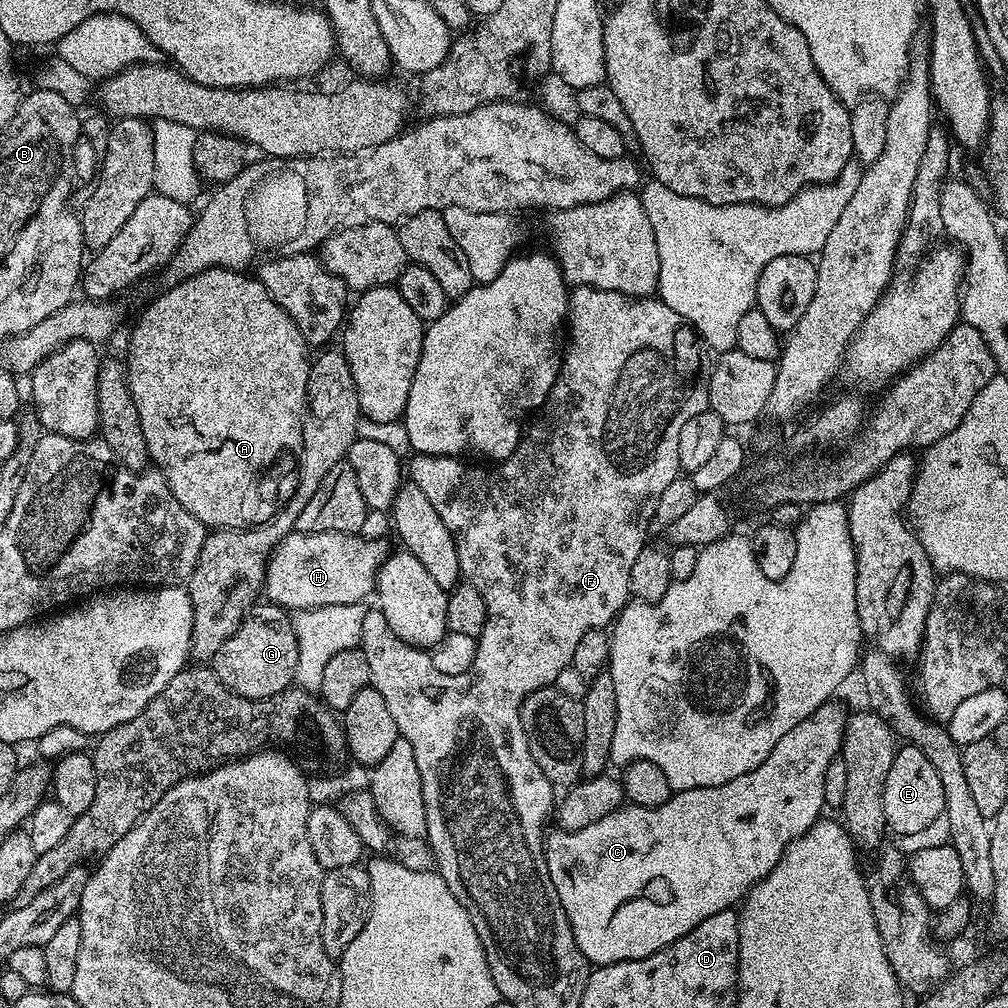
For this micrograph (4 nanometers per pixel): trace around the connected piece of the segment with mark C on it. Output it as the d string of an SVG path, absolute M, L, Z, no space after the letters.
M825 702L819 705L806 718L802 718L798 722L798 726L786 730L786 734L782 734L782 738L778 738L778 746L774 746L774 750L770 750L770 754L766 758L766 762L762 762L762 766L754 766L754 770L750 770L746 774L738 774L738 778L730 778L730 782L722 782L722 786L706 786L705 788L673 792L669 800L662 802L662 806L653 808L628 804L606 814L598 822L584 826L582 830L573 832L552 830L547 833L544 841L546 870L550 870L550 882L554 882L558 902L562 902L562 906L566 910L566 918L574 930L574 942L578 942L578 950L582 950L589 965L617 964L627 960L650 958L650 954L670 946L674 942L678 942L678 938L690 934L690 930L694 930L694 926L698 926L698 922L719 912L735 909L747 896L748 891L758 881L764 880L766 874L770 874L770 870L774 870L774 866L778 866L778 862L784 851L790 846L790 842L794 842L816 825L823 813L820 811L825 811L826 808L822 794L822 778L826 778L826 766L830 766L830 762L837 759L840 747L844 744L844 727L849 717L849 713L844 712L842 705L831 703Z

